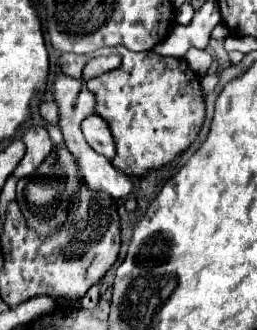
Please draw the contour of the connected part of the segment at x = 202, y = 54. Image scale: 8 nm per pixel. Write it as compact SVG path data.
M190 48L184 58L186 58L186 62L190 64L190 68L192 68L194 72L198 72L200 76L204 76L204 74L208 72L210 64L212 64L212 54L206 52L206 50L198 50L198 48Z

